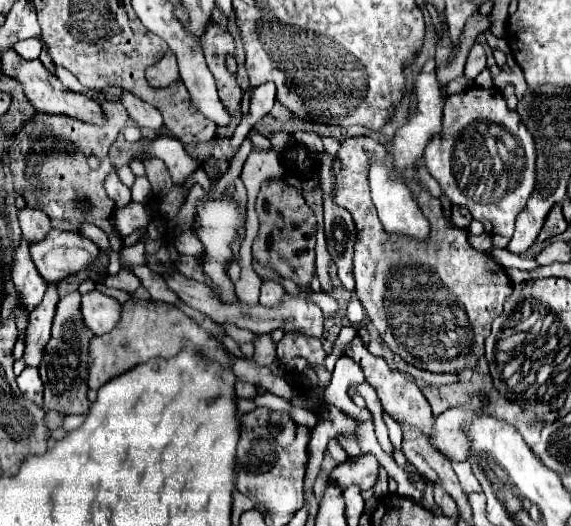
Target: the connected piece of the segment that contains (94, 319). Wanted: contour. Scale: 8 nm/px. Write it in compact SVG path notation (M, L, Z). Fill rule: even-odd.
M99 291L81 295L83 323L95 335L109 333L119 321L119 311L121 311L121 305L113 297L107 297Z

